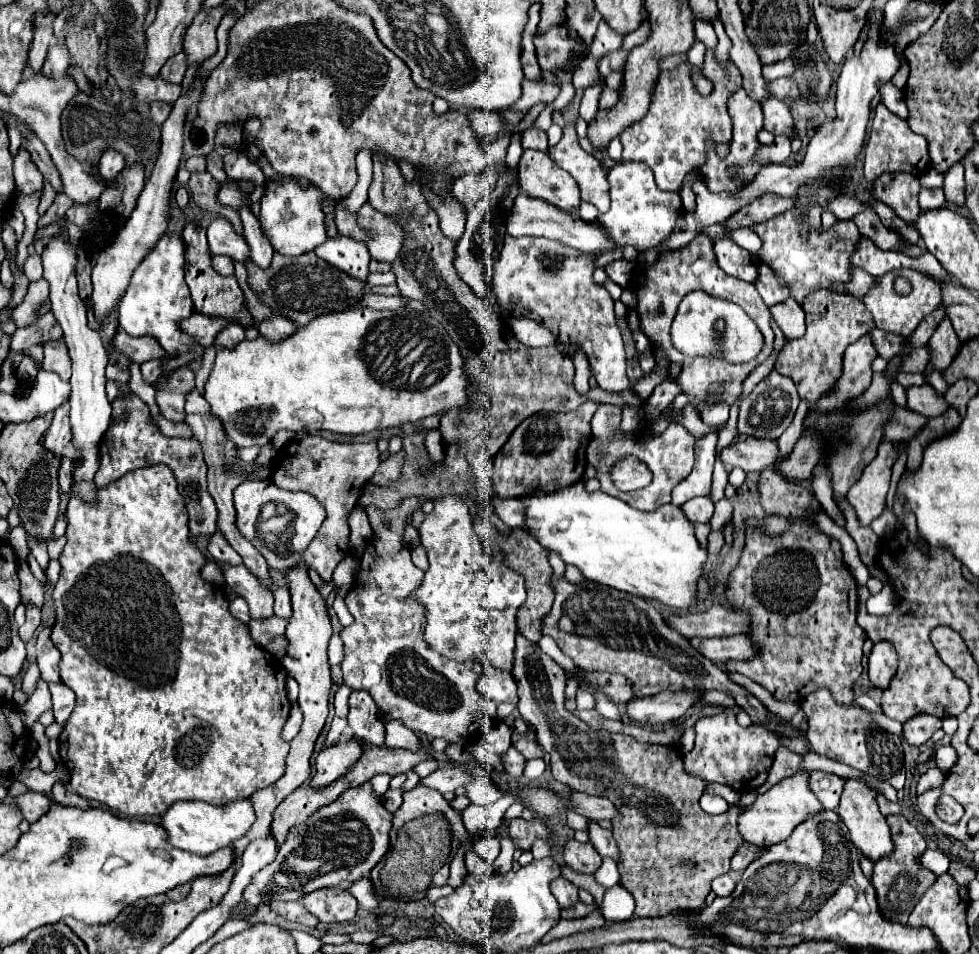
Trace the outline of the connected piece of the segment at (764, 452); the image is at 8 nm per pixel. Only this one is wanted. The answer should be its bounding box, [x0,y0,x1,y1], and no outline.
[718,437,778,473]

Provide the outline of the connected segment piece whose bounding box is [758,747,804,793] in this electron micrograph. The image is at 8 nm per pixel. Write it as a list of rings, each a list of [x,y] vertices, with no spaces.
[[[788,747],[778,749],[776,759],[774,759],[774,765],[772,765],[772,769],[770,769],[770,773],[768,773],[768,779],[766,779],[764,785],[760,785],[758,791],[764,793],[764,791],[768,791],[772,785],[776,785],[780,779],[798,773],[802,761],[804,761],[804,755],[802,755],[802,753],[790,751]]]

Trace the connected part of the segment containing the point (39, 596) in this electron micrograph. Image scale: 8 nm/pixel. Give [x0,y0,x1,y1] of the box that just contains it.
[18,565,44,607]

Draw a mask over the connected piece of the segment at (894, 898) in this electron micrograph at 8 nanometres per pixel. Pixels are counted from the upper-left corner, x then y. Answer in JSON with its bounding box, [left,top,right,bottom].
[872,815,938,923]

